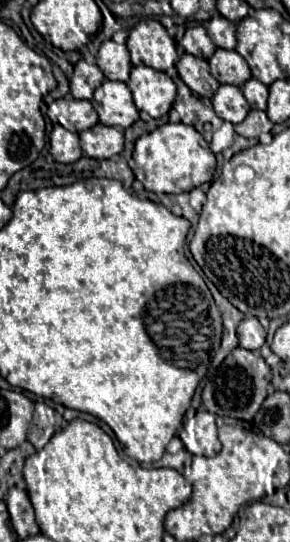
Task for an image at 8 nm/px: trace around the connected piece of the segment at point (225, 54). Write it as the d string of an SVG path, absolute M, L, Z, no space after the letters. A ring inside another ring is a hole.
M216 49L216 53L208 59L212 75L226 85L242 87L252 75L248 63L236 53L236 51L226 51L226 49Z

